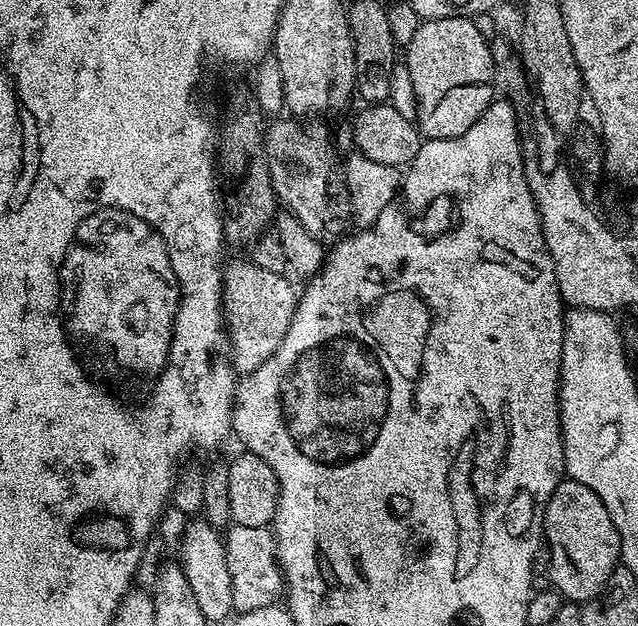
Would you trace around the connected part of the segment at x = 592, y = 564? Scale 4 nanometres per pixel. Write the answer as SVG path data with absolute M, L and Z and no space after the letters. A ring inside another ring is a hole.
M564 479L552 491L544 515L544 543L551 549L551 583L570 603L591 601L602 592L612 571L619 568L622 556L616 523L608 515L608 507L584 483Z

